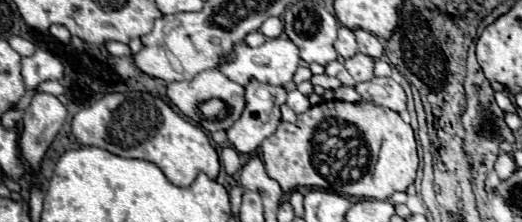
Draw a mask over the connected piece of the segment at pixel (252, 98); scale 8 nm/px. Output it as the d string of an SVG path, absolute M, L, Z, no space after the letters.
M251 79L251 83L247 83L247 105L243 109L243 115L233 123L231 129L227 129L227 137L239 153L255 153L261 141L275 133L281 121L279 107L285 103L285 97L287 93L283 87L259 83L257 79Z

